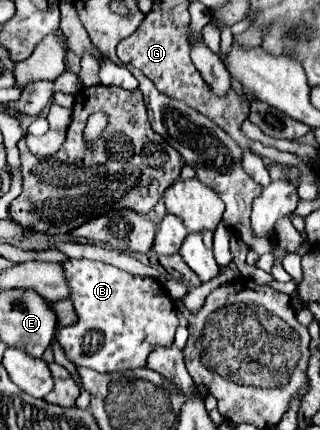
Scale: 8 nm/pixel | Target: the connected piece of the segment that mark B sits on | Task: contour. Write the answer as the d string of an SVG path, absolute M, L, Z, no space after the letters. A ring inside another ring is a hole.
M68 258L60 262L60 266L78 318L74 324L58 332L58 342L64 348L70 362L74 362L76 366L88 366L96 372L124 372L124 370L144 368L150 352L156 350L158 346L162 348L172 346L174 332L178 328L176 306L156 280L134 276L116 266L88 260L88 258L80 258L80 260Z

